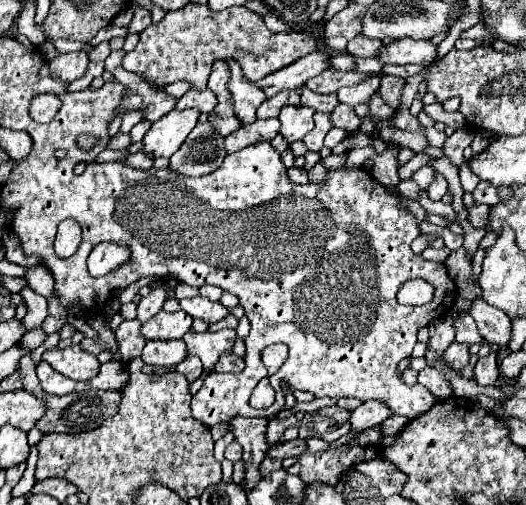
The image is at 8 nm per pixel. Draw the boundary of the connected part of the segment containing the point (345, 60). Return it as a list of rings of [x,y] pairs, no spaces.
[[[340,53],[340,55],[332,55],[332,67],[334,69],[356,69],[356,59],[352,55],[346,55],[346,53]]]

